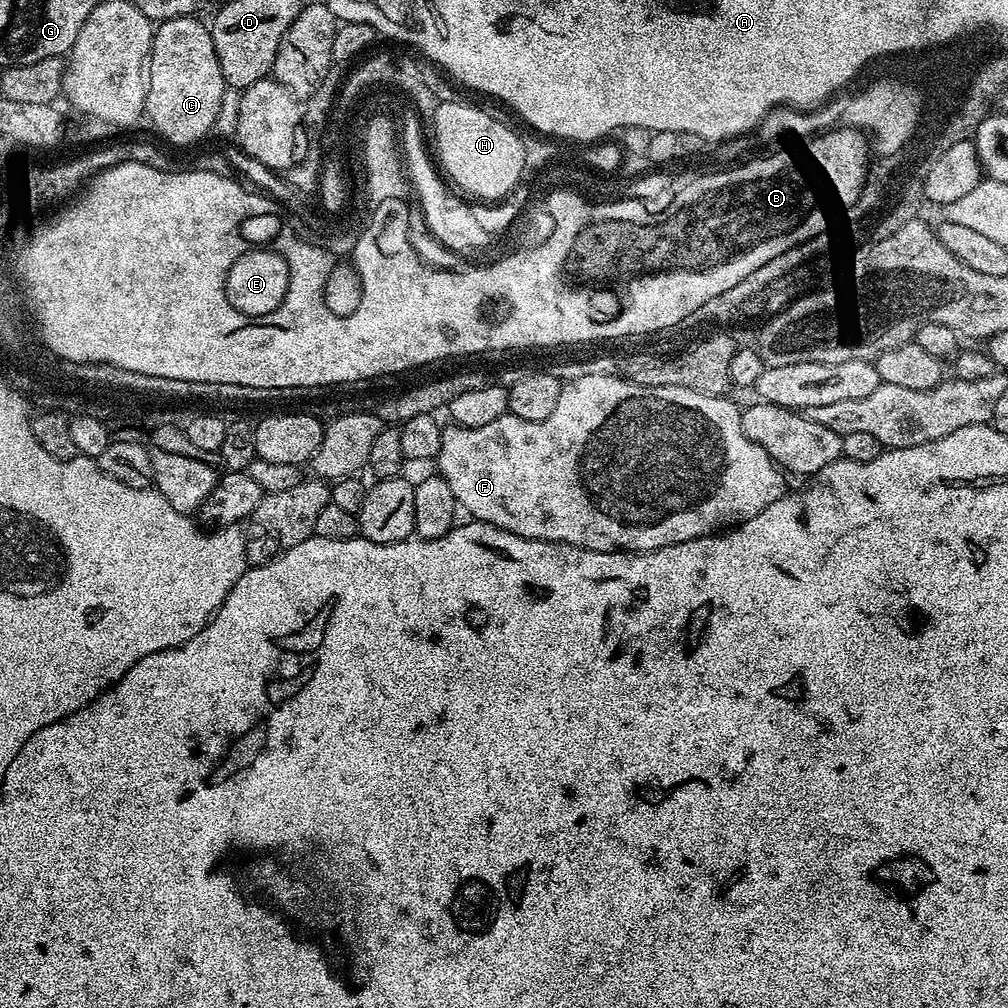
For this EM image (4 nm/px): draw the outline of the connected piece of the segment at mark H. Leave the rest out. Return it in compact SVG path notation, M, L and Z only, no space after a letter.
M438 104L436 113L430 123L430 129L436 135L436 152L440 155L439 167L443 175L458 180L464 187L471 188L480 195L493 196L499 199L506 193L508 186L515 181L522 161L522 146L515 127L507 128L503 119L495 120L490 114L482 114L482 110L474 110L472 104Z

